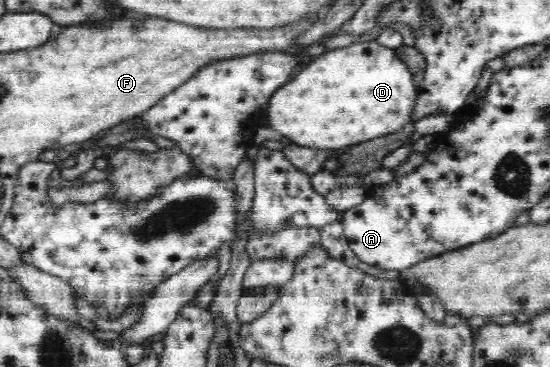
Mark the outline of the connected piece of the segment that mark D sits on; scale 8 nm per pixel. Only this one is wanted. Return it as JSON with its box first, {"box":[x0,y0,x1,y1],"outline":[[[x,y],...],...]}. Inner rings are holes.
{"box":[268,40,418,149],"outline":[[[377,40],[354,41],[343,48],[326,49],[323,54],[304,62],[282,86],[268,101],[270,125],[302,147],[340,149],[400,131],[408,123],[414,123],[410,113],[414,109],[418,86],[414,84],[412,72],[393,49],[384,47]]]}

